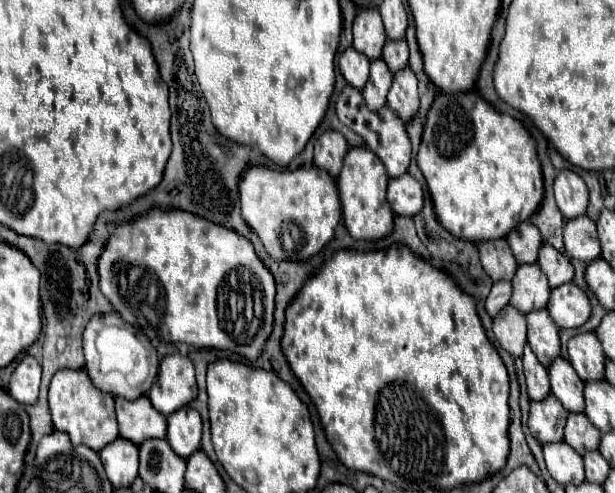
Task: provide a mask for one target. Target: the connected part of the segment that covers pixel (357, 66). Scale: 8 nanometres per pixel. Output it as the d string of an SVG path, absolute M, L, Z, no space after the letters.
M348 47L340 59L338 59L338 67L344 75L344 79L356 87L362 89L362 85L366 85L368 81L368 67L370 67L370 59L362 53L358 53L354 47Z

